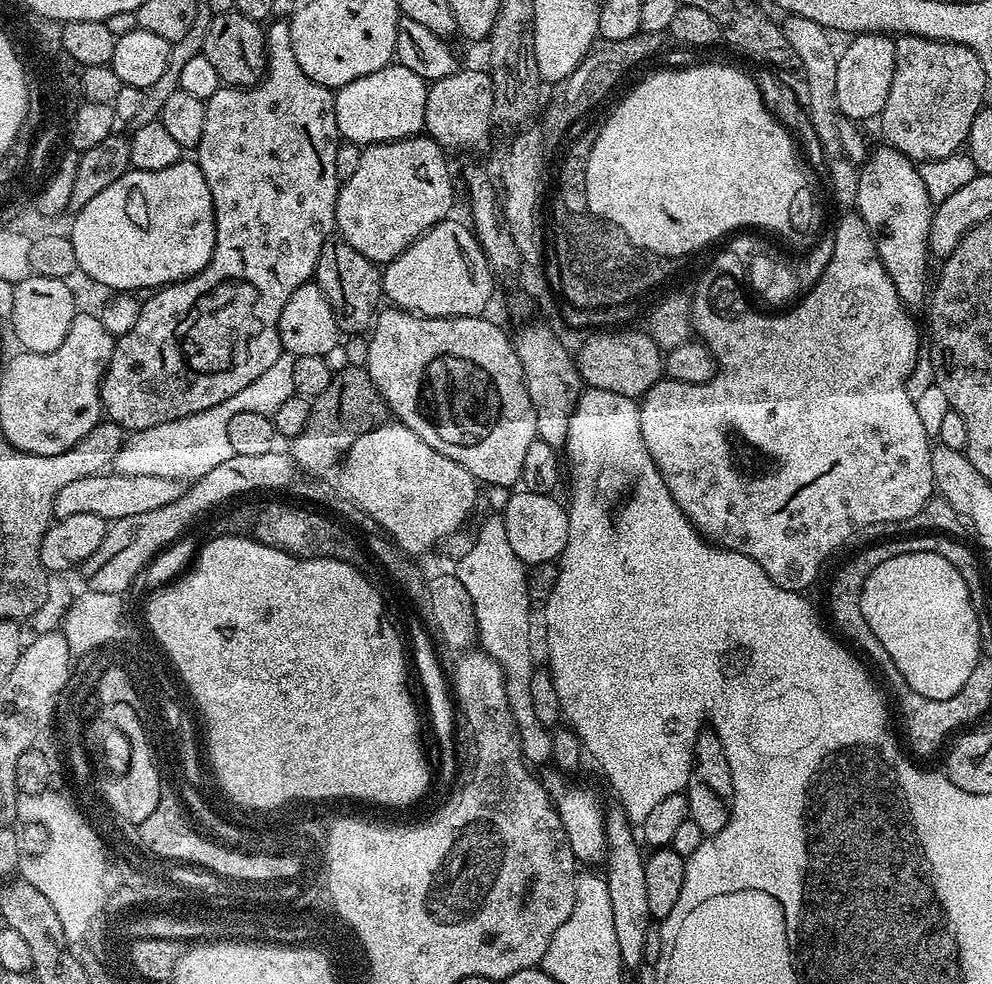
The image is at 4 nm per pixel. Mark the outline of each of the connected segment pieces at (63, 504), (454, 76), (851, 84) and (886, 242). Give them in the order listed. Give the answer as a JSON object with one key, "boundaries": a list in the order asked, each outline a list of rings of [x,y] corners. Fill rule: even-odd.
{"boundaries":[[[[97,474],[80,478],[64,486],[54,498],[52,515],[56,520],[70,518],[70,514],[98,514],[106,521],[130,518],[133,514],[150,514],[162,506],[170,506],[185,492],[185,485],[178,480],[157,476],[122,476],[119,474]]],[[[483,67],[463,68],[452,72],[446,78],[433,80],[428,84],[424,132],[437,140],[440,147],[445,150],[480,148],[488,140],[488,131],[494,128],[491,75]]],[[[862,32],[851,37],[844,52],[838,56],[838,82],[836,83],[836,107],[841,117],[863,122],[879,117],[890,94],[890,82],[894,82],[894,54],[896,41],[882,32]]],[[[887,144],[881,145],[881,148],[876,147],[871,151],[865,164],[859,169],[858,174],[858,194],[855,204],[855,211],[862,218],[862,222],[866,226],[866,230],[871,234],[874,246],[878,250],[878,258],[882,258],[882,266],[886,266],[886,274],[890,274],[890,282],[894,282],[894,290],[898,290],[898,296],[902,303],[909,309],[916,310],[916,307],[923,305],[926,300],[926,289],[930,284],[930,276],[928,280],[928,260],[930,261],[930,253],[928,250],[928,239],[930,238],[930,226],[932,225],[932,213],[934,211],[934,205],[922,182],[922,178],[915,166],[915,163],[909,159],[908,156],[902,154],[897,148],[891,148]]]]}

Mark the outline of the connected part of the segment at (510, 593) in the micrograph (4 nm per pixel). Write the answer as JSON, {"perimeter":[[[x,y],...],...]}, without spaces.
{"perimeter":[[[503,517],[486,519],[472,546],[463,554],[454,575],[462,582],[474,603],[478,642],[481,649],[492,656],[504,670],[508,705],[518,726],[523,756],[527,763],[537,766],[549,763],[552,757],[552,732],[539,721],[531,695],[532,626],[530,624],[530,596],[527,567],[510,547]]]}

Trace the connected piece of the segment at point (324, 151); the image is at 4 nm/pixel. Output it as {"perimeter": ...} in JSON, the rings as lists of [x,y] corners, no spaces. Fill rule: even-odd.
{"perimeter":[[[284,18],[275,20],[273,19],[267,25],[264,33],[267,67],[264,69],[263,79],[251,87],[221,86],[212,97],[204,101],[206,122],[202,126],[202,138],[196,143],[194,149],[194,160],[199,164],[206,178],[206,186],[210,186],[210,198],[216,215],[216,245],[210,262],[196,276],[153,291],[149,295],[152,297],[140,304],[140,313],[134,326],[131,326],[128,333],[115,341],[108,369],[104,371],[104,378],[100,382],[103,415],[111,423],[129,433],[141,432],[158,426],[162,422],[186,418],[210,406],[218,406],[226,402],[226,398],[244,392],[246,386],[254,382],[254,378],[266,374],[266,370],[270,370],[270,366],[274,366],[274,362],[278,362],[282,354],[278,334],[278,318],[282,318],[282,306],[290,302],[290,294],[294,294],[294,290],[298,290],[303,284],[313,279],[318,254],[322,254],[322,246],[336,232],[336,199],[342,183],[336,177],[334,170],[334,162],[338,158],[338,146],[342,143],[336,121],[336,98],[333,89],[315,84],[304,73],[302,66],[298,66],[298,58],[294,58],[294,42],[290,38],[288,20]]]}

